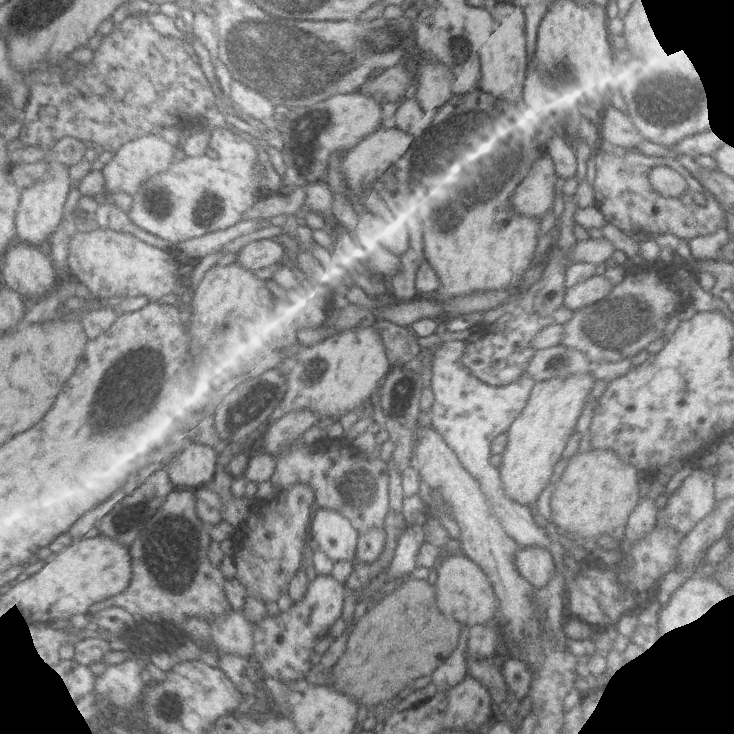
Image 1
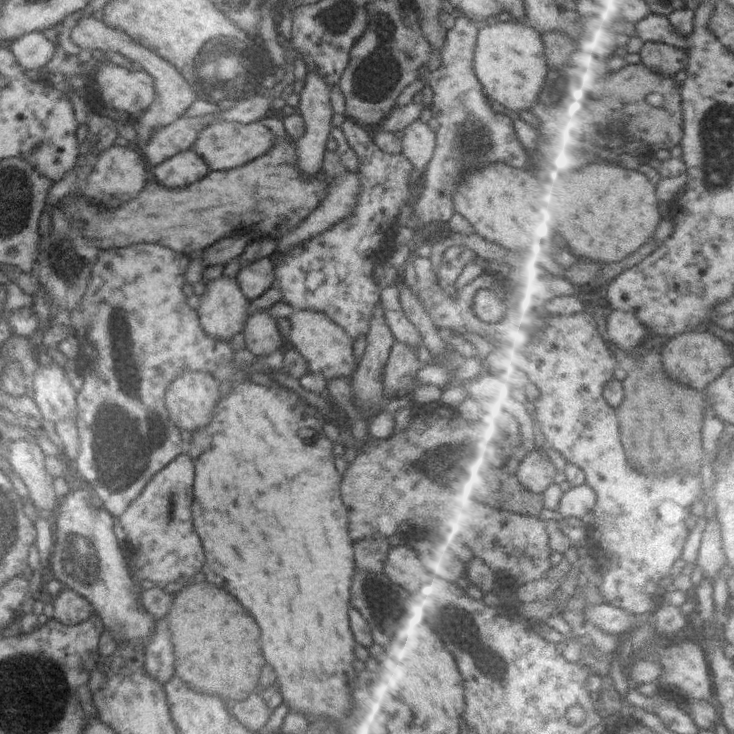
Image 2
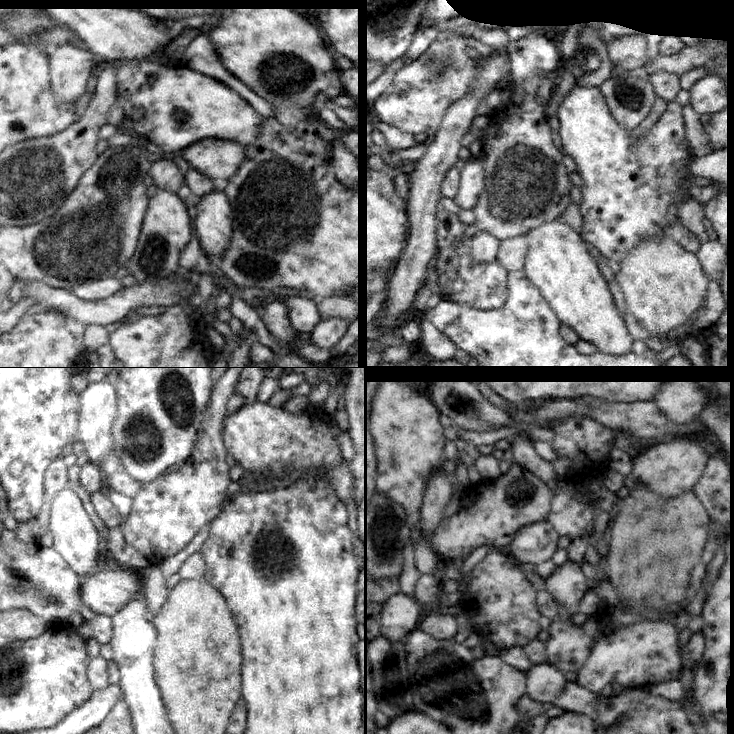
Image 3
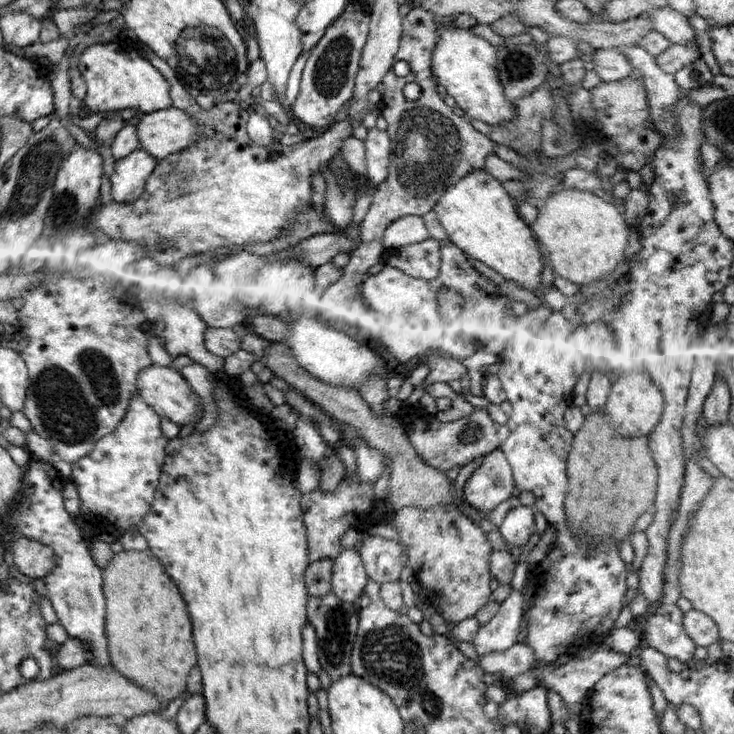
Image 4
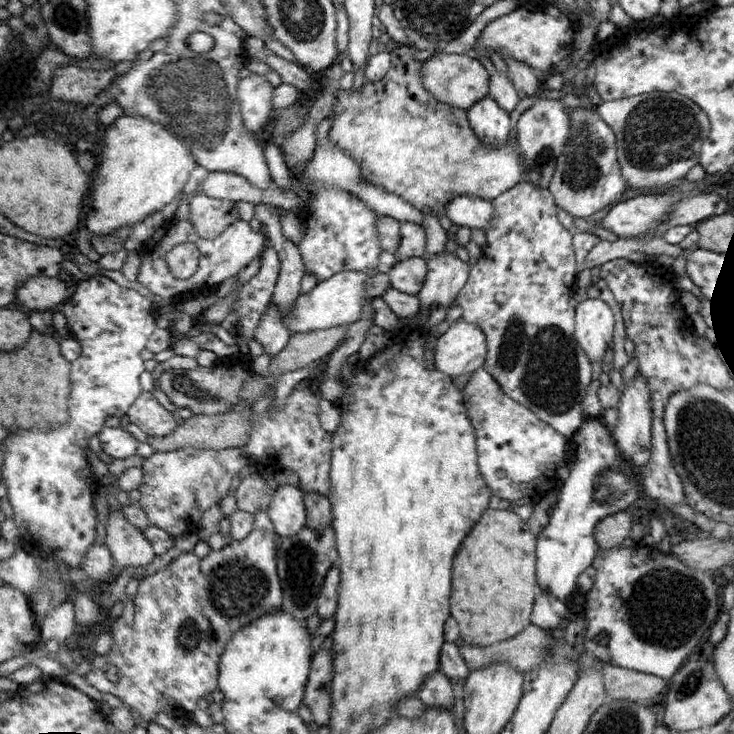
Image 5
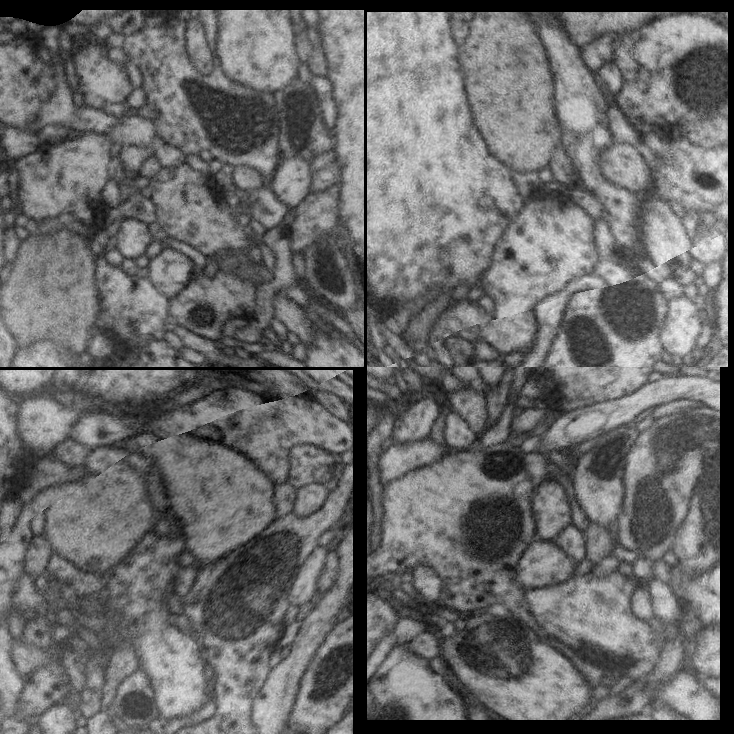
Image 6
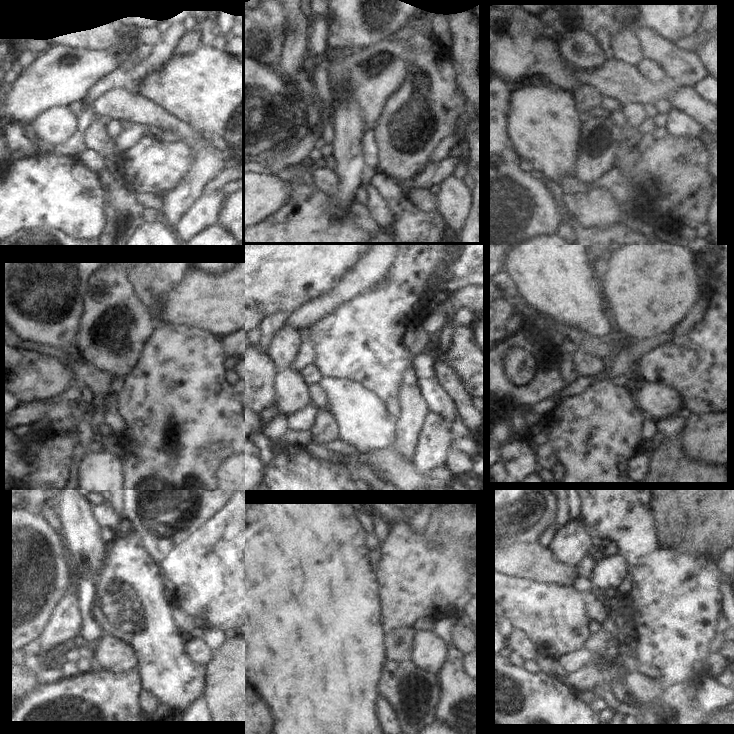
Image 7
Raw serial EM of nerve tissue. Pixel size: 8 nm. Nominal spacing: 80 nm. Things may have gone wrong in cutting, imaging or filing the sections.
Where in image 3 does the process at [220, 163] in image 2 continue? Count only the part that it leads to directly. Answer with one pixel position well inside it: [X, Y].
[218, 160]

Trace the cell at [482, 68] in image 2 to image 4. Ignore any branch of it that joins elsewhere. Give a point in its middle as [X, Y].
[465, 66]

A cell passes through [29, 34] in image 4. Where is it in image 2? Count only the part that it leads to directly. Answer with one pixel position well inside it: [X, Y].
[32, 52]

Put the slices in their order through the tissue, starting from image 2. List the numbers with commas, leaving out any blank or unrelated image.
2, 7, 5, 4, 6, 3, 1

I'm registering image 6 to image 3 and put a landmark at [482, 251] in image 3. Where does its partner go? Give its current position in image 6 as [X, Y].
[308, 502]

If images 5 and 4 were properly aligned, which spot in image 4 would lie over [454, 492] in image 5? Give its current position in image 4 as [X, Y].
[180, 541]

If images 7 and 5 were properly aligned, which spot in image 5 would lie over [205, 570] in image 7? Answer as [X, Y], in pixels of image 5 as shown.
[527, 448]

